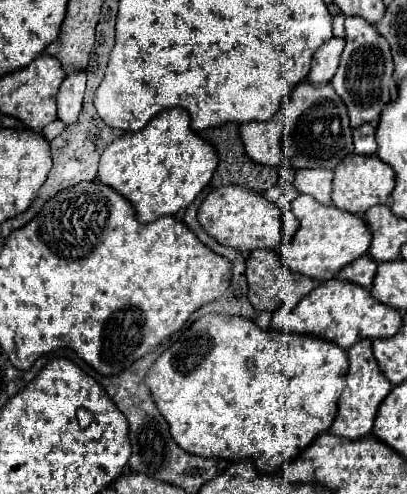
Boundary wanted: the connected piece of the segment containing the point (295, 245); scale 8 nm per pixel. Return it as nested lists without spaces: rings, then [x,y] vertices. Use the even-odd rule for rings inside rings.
[[[296,189],[295,193],[297,195],[287,191],[279,197],[279,201],[275,202],[281,212],[291,210],[301,223],[299,231],[291,237],[291,241],[281,251],[281,261],[293,273],[301,273],[321,281],[333,279],[345,265],[367,253],[367,245],[371,243],[371,231],[367,229],[367,221],[363,221],[361,215],[341,211],[333,205],[319,205],[315,197],[307,197],[307,195],[297,197]],[[292,201],[293,207],[291,207]]]

